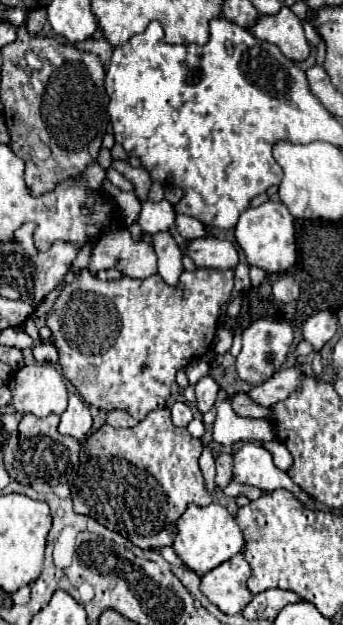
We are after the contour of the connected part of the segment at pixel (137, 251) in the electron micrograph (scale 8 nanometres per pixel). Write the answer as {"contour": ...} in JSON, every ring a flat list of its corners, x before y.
{"contour":[[129,228,107,232,95,246,95,260,91,258,91,274,99,270,119,270,127,278,149,278,157,272,157,254,145,240,135,240]]}

